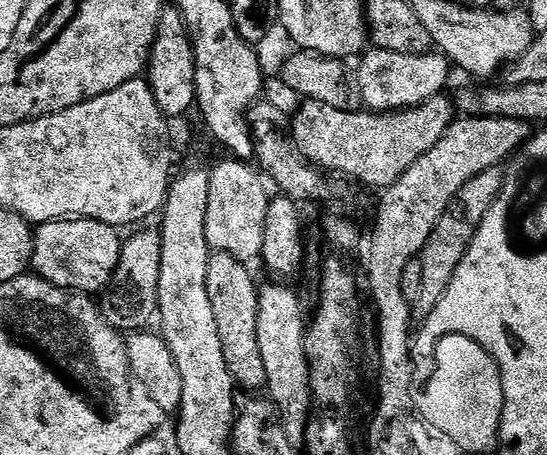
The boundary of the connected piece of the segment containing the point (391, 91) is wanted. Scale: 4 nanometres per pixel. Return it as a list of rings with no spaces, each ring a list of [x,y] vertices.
[[[370,48],[361,55],[356,66],[358,83],[365,109],[371,112],[401,110],[407,106],[424,104],[432,96],[443,93],[447,88],[446,77],[452,66],[449,61],[437,62],[433,53],[401,54],[391,50]]]

